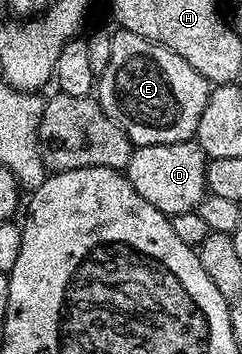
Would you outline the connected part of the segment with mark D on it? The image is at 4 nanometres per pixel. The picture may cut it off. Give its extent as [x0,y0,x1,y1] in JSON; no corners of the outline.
[126,143,209,217]

